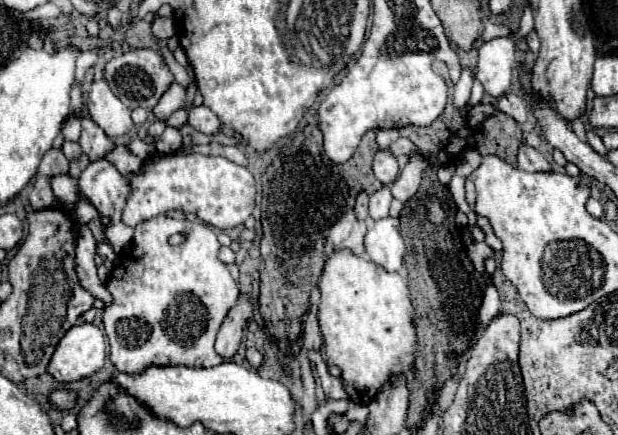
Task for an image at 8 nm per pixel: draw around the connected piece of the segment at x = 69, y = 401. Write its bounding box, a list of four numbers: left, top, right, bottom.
[51,391,75,409]

